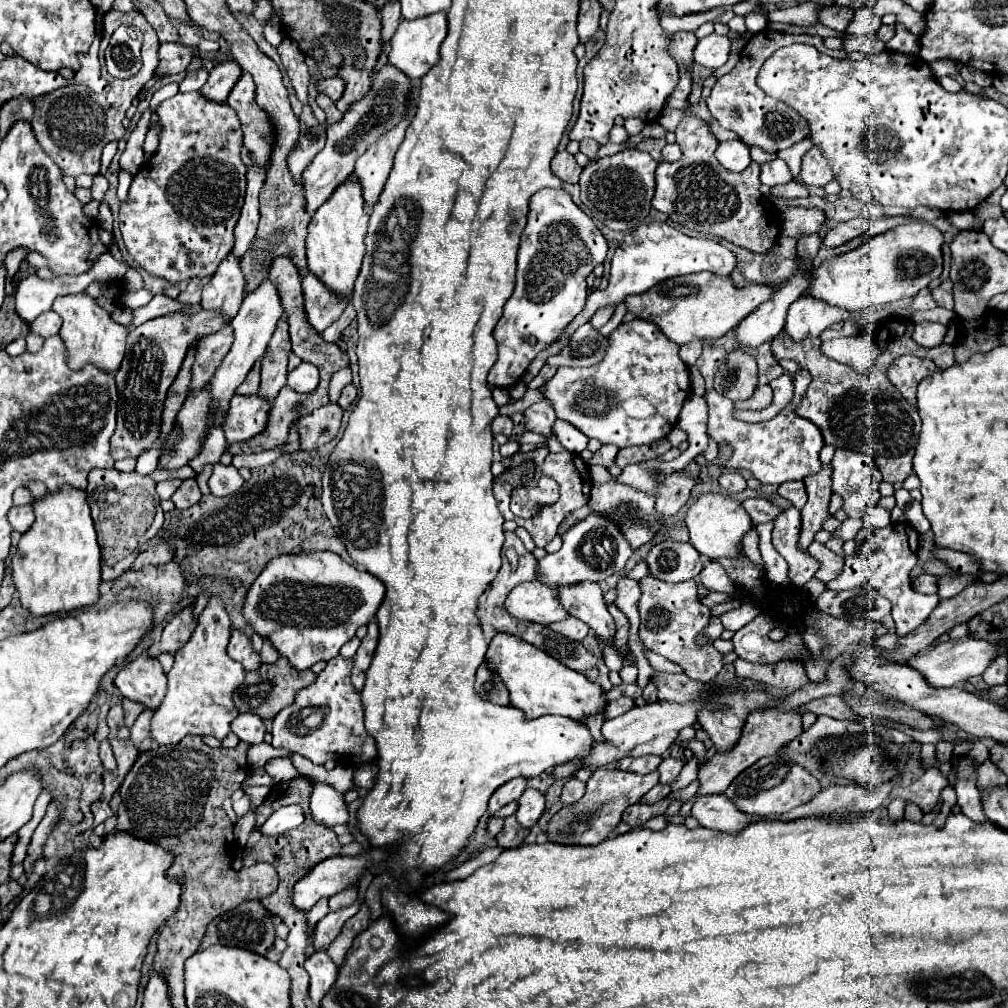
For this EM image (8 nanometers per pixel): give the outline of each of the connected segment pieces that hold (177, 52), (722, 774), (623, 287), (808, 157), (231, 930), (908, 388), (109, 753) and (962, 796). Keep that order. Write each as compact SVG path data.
M162 43L160 45L160 63L156 75L178 75L186 71L192 57L200 57L202 61L218 61L220 51L200 51L198 47L182 45L182 43Z
M762 709L762 711L750 713L748 719L746 719L746 725L742 729L742 737L736 743L736 747L730 753L716 753L712 759L704 761L698 767L698 781L700 781L700 791L698 793L702 793L702 795L724 793L726 787L734 781L734 777L742 773L742 769L750 767L752 763L756 763L762 757L776 755L790 739L798 737L800 733L802 733L802 723L800 723L798 711L780 713L780 711L774 711L774 709Z
M652 221L648 225L642 225L642 227L634 229L632 233L628 233L622 239L620 247L616 249L614 257L612 257L612 271L610 271L608 287L594 289L586 297L584 309L566 325L566 329L560 333L560 337L554 343L572 337L572 333L580 325L588 323L596 315L598 309L608 307L608 305L616 307L616 305L624 303L628 295L642 295L666 279L672 279L678 275L688 275L688 273L698 273L698 271L714 271L716 275L730 275L734 261L736 261L734 253L730 253L718 241L712 241L706 237L688 237L662 221Z
M812 147L802 157L800 179L804 181L804 185L816 185L816 187L824 187L834 179L834 173L828 167L828 161L824 159L824 155L818 151L818 147Z
M256 899L256 901L244 901L234 911L228 911L222 917L214 919L206 929L206 935L204 935L200 949L206 949L210 945L228 945L228 947L242 947L242 949L254 951L258 955L266 955L272 949L274 939L276 939L274 919L264 909L264 905Z
M900 355L888 369L888 379L910 403L916 403L916 385L926 375L932 375L932 361L918 359L916 355Z
M106 739L100 744L99 756L105 769L115 773L117 770L117 764L109 740Z
M954 755L950 765L954 771L954 789L956 789L958 805L962 807L962 813L974 821L986 821L986 817L982 815L980 791L976 787L980 763L968 755Z

